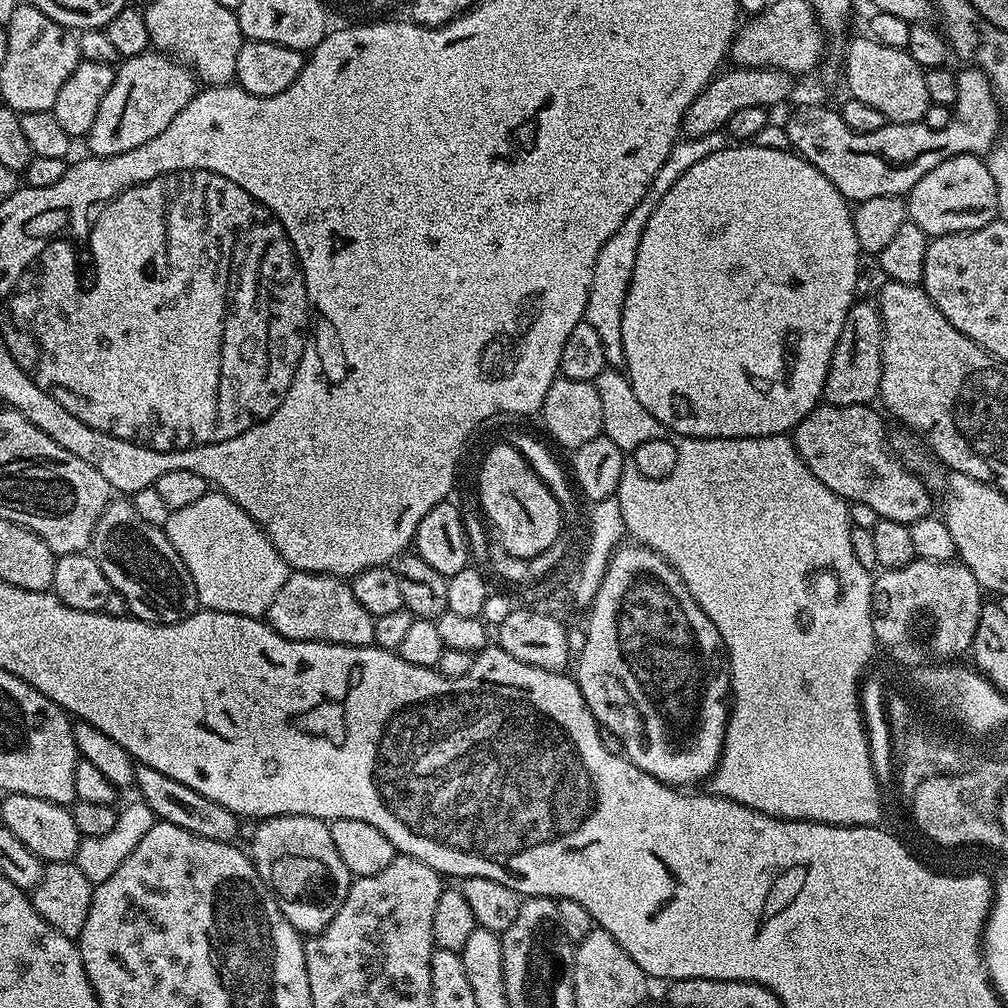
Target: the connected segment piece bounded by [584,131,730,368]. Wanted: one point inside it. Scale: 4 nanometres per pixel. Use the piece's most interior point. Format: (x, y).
(610, 283)

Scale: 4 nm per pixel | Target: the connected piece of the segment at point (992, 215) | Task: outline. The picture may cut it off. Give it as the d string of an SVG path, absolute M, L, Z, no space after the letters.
M976 154L970 156L955 156L946 162L942 162L942 166L934 166L934 170L930 170L930 174L923 176L906 193L906 203L908 205L909 221L917 224L930 238L978 230L982 226L989 224L991 220L997 219L998 216L996 211L994 178L990 178L990 170L984 165L983 159Z

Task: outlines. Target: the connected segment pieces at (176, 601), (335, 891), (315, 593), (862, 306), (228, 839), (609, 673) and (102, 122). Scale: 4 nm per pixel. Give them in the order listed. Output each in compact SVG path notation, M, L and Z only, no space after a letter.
M109 499L94 526L90 555L96 559L98 566L102 566L102 574L106 574L112 591L126 598L129 613L137 620L145 620L151 624L177 624L193 616L201 607L198 590L194 586L194 578L190 578L190 570L186 570L186 562L182 562L178 550L174 550L163 528L150 526L150 522L145 522L138 510L134 510L131 499Z
M269 816L261 819L256 825L256 833L250 842L252 864L258 870L262 882L276 897L282 914L301 934L318 934L326 926L348 893L348 887L354 879L352 873L346 870L346 862L338 855L334 846L334 838L330 838L330 830L325 821L313 816Z
M293 571L266 613L266 623L282 634L282 638L359 648L367 648L373 643L376 619L358 602L358 598L354 598L354 590L347 579L321 572Z
M863 298L853 303L848 311L842 334L836 343L832 355L832 364L828 367L824 383L823 399L834 406L871 405L880 394L882 378L882 338L884 327L880 317L880 309Z
M145 764L137 767L136 784L140 788L139 799L150 806L152 813L160 820L182 826L182 830L190 830L202 838L214 838L214 842L231 844L239 837L241 817L226 810L226 806L218 806L218 802L198 794L198 790L190 790L190 786L182 786L182 782L174 782L174 778Z
M624 542L613 553L602 578L602 584L586 615L588 615L588 629L584 632L584 645L580 648L580 665L577 666L576 672L574 671L574 679L580 685L582 698L597 724L600 727L609 727L621 743L623 755L628 757L631 764L638 766L638 770L658 778L658 782L673 786L692 786L688 784L696 784L699 780L707 781L716 771L716 765L720 763L720 751L724 748L724 731L728 725L730 711L730 677L724 639L718 634L714 622L710 622L702 606L694 602L690 590L686 590L686 582L682 582L676 570L671 568L654 549L645 548L643 544L635 542Z
M149 50L140 56L129 56L119 65L114 86L102 98L102 106L98 106L98 118L94 118L94 126L90 126L86 137L88 152L93 156L117 156L126 154L126 150L134 150L150 138L158 138L166 126L170 126L173 118L183 110L186 102L196 95L198 81L189 69L178 60L171 59L162 52Z

